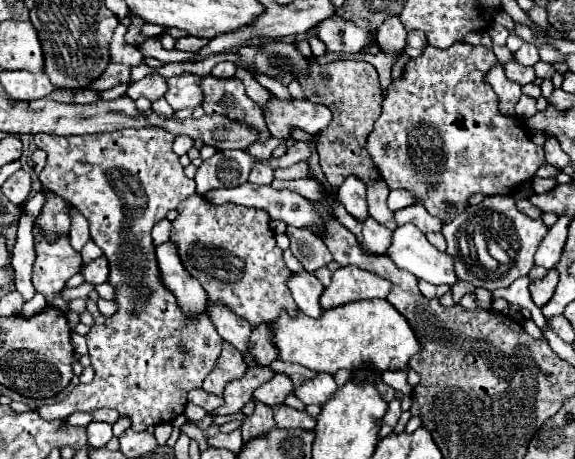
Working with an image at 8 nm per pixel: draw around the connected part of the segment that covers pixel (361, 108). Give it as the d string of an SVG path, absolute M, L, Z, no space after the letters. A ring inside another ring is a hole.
M314 61L312 69L310 69L310 75L312 77L300 79L300 85L302 85L308 101L322 103L334 113L334 119L332 119L330 127L326 127L326 131L320 131L320 135L318 135L320 167L322 167L328 183L338 187L338 185L344 183L344 179L348 175L358 175L358 177L362 177L364 183L366 183L366 179L374 179L374 175L378 175L378 171L376 171L376 167L374 167L374 163L372 163L372 159L370 159L370 155L364 147L366 147L366 137L370 135L372 125L378 119L378 113L380 113L380 107L382 107L380 81L378 81L376 67L366 63L366 61L332 61L332 63L326 63L326 65L320 65L320 63Z

